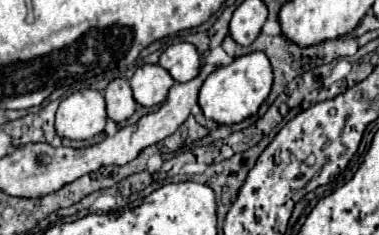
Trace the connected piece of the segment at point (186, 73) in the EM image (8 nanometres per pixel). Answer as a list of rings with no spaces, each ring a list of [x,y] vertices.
[[[175,43],[163,51],[159,65],[167,69],[177,83],[185,83],[197,77],[201,69],[201,55],[195,53],[195,45],[191,43]]]

